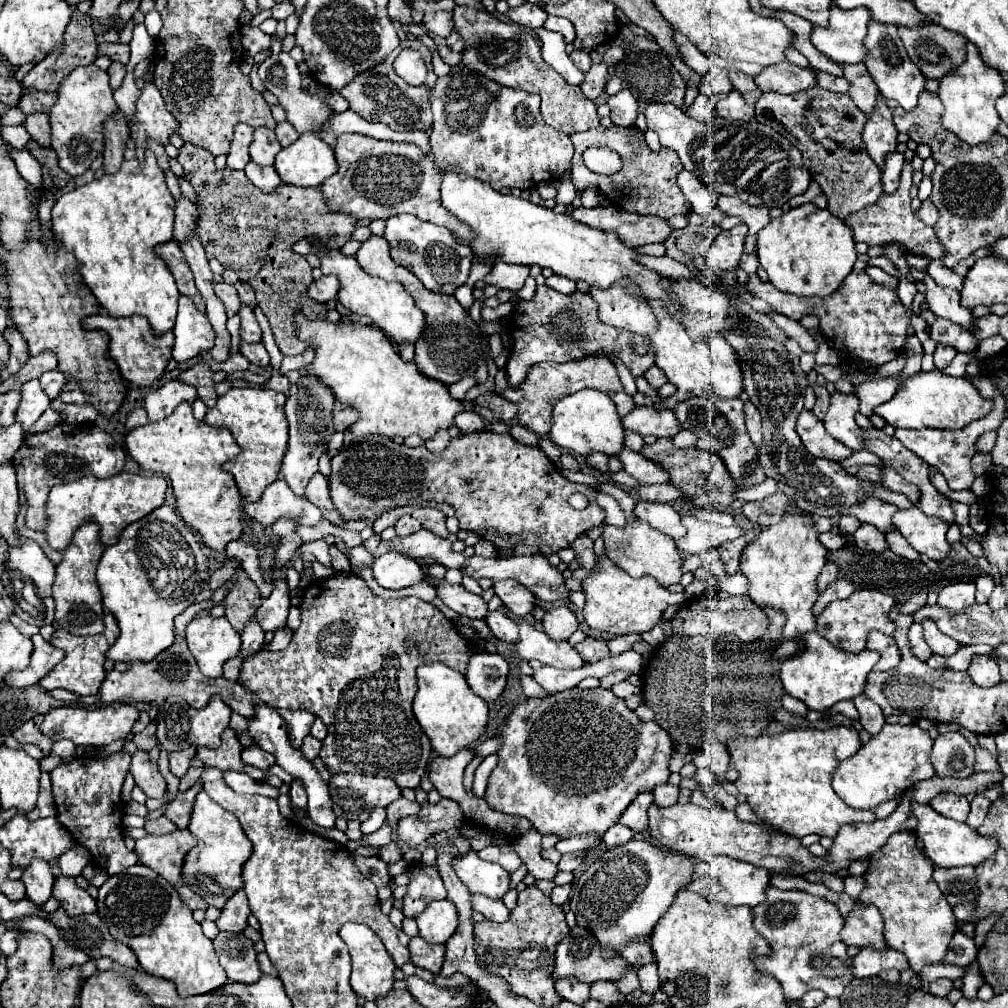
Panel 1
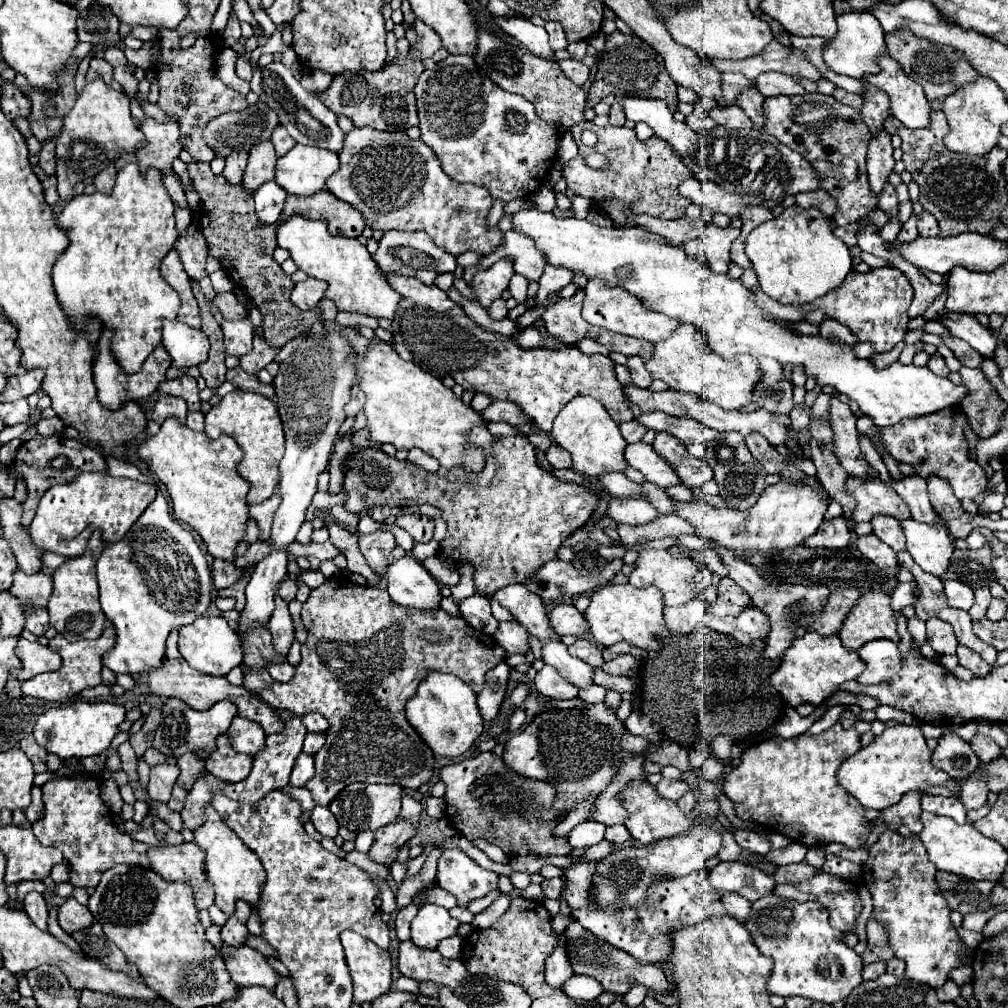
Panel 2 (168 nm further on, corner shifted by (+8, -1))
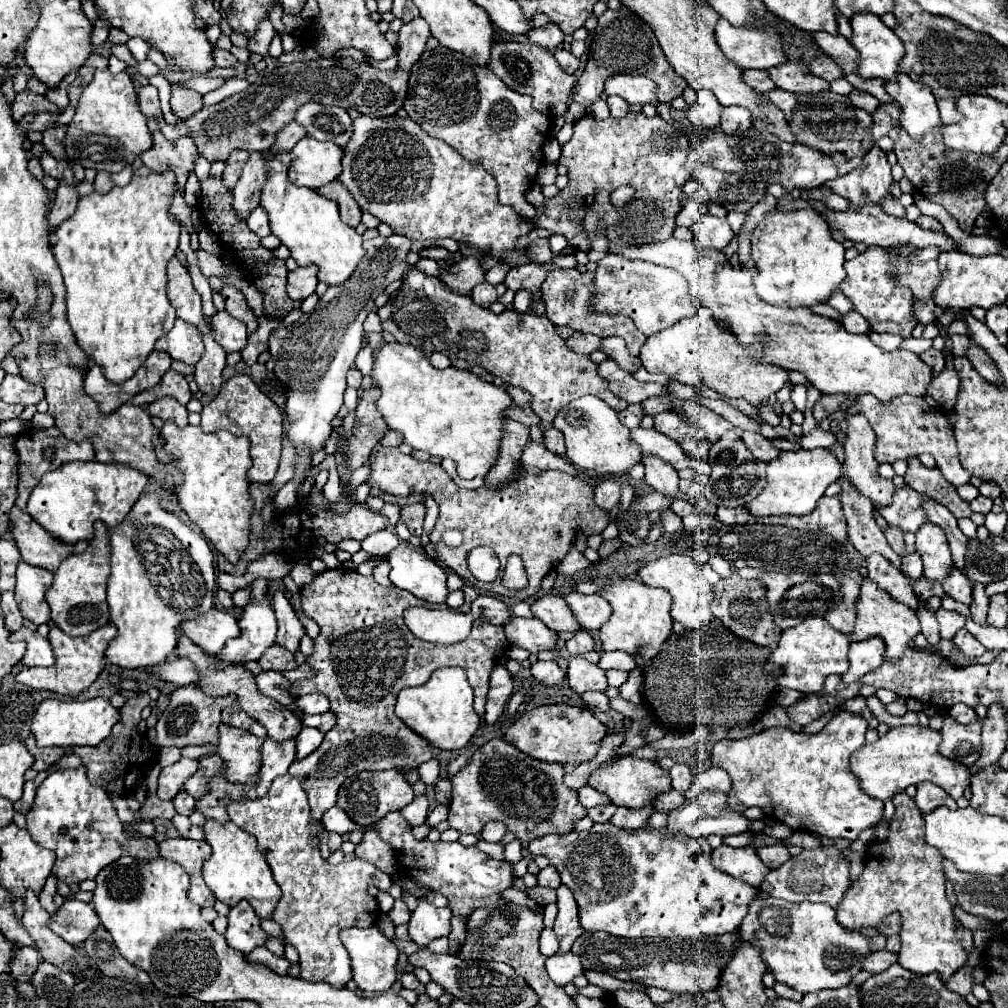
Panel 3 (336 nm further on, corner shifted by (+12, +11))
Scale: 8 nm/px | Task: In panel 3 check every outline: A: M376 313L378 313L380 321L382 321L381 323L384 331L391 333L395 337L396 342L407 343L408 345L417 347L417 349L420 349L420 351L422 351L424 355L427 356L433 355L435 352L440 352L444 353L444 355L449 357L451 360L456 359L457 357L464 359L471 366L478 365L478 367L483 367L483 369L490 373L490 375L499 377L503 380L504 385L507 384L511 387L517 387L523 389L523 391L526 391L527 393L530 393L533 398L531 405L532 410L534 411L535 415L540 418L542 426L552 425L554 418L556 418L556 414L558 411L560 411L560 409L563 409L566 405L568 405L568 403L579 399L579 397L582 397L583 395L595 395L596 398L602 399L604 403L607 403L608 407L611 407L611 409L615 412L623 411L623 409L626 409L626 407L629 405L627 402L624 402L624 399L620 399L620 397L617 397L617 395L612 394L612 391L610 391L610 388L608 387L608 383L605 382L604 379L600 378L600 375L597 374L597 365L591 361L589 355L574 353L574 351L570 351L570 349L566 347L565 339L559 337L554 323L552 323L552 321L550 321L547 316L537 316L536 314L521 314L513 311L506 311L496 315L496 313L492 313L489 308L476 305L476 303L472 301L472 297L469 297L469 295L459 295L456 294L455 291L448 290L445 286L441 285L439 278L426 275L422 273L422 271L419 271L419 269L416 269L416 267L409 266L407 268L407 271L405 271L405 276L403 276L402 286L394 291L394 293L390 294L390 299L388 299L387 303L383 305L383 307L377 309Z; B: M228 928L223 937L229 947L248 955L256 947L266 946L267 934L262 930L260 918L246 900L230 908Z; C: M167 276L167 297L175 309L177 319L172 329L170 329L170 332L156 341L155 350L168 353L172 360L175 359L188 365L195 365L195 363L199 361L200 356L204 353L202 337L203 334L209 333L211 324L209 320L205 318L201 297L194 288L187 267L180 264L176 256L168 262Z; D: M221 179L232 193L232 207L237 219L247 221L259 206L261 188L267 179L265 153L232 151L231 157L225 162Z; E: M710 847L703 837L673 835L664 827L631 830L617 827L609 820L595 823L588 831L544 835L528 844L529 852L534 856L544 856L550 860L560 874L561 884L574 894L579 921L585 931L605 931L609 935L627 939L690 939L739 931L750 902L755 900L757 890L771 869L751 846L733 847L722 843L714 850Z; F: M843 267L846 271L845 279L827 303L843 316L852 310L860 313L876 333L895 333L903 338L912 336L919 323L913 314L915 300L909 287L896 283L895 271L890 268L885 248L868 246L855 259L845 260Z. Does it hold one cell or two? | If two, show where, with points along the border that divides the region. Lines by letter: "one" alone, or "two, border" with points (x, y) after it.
A: one
B: one
C: two, border (177, 318), (191, 323), (202, 334)
D: two, border (250, 152), (243, 164), (239, 179), (231, 192)
E: two, border (712, 849), (710, 855), (711, 863), (714, 866), (724, 873), (739, 878), (756, 890)
F: two, border (839, 288), (851, 301), (853, 309)

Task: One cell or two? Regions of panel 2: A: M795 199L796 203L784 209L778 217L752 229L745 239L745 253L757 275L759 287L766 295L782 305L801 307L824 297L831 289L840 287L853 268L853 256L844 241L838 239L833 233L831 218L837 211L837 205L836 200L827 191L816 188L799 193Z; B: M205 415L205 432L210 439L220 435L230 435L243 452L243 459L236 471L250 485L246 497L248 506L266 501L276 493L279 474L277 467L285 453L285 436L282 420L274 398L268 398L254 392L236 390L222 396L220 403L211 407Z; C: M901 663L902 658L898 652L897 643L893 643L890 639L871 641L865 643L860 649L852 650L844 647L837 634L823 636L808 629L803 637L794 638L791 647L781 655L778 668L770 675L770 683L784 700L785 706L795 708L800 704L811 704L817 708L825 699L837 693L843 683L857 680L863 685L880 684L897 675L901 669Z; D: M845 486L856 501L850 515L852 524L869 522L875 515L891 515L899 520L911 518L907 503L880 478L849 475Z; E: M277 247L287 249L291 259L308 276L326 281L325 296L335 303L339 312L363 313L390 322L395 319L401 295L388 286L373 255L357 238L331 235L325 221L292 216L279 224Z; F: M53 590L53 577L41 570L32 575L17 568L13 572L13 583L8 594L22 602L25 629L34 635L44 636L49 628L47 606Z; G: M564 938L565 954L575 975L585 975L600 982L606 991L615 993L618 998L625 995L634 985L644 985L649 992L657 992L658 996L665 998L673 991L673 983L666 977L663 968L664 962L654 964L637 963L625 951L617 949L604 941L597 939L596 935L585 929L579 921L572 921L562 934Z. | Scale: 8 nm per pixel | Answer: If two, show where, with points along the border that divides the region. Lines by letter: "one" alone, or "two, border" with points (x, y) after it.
A: two, border (795, 204), (797, 203), (804, 207), (813, 206), (830, 218)
B: one
C: two, border (857, 650), (857, 654), (865, 664), (863, 671), (857, 679)
D: one
E: one
F: one
G: one

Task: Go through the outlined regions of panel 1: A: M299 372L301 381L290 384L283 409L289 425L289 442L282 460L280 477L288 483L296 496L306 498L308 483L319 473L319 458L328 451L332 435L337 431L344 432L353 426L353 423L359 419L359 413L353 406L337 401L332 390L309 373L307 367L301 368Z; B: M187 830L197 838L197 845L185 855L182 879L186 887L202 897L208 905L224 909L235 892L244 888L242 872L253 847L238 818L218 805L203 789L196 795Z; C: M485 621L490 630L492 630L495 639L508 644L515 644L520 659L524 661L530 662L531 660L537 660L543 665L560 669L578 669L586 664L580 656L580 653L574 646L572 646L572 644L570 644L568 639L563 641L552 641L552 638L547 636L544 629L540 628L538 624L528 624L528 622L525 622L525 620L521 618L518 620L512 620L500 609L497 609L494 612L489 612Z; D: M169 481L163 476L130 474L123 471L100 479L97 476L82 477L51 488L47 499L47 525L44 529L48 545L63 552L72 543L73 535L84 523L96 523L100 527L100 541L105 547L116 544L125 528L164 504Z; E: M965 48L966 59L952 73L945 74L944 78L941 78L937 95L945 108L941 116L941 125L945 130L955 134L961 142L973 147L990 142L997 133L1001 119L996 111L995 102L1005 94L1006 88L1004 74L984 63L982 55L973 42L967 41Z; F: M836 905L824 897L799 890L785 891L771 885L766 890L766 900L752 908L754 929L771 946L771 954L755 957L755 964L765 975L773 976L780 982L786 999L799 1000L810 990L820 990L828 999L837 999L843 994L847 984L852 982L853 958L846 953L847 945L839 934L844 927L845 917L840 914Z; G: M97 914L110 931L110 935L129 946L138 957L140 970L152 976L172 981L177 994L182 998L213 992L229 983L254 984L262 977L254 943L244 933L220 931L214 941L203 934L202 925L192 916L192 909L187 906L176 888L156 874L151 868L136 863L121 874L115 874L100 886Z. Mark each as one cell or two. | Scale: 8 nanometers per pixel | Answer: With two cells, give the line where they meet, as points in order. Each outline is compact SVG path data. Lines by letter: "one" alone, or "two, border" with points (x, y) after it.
A: two, border (337, 401), (332, 411), (333, 425), (336, 431)
B: one
C: two, border (517, 620), (518, 637), (515, 645)
D: one
E: one
F: one
G: two, border (213, 941), (212, 944), (218, 963), (229, 980)

